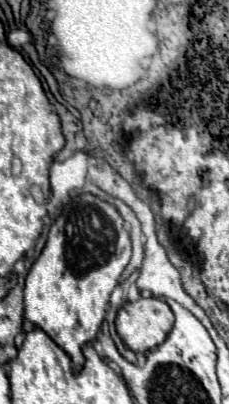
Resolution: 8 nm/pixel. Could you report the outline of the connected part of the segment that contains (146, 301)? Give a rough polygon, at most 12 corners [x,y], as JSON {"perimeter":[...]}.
{"perimeter":[[139,297],[115,325],[129,349],[147,353],[165,341],[173,311]]}

